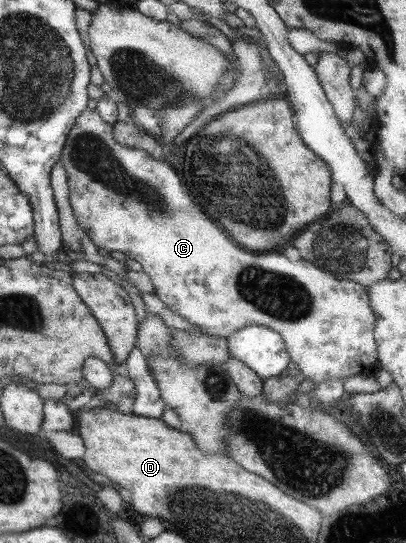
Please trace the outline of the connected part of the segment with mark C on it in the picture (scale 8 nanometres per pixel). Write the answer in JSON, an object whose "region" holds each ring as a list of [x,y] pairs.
{"region":[[[96,109],[82,110],[80,116],[74,121],[73,128],[65,140],[65,148],[61,152],[61,163],[67,172],[67,187],[69,191],[69,206],[76,220],[76,225],[84,231],[84,234],[96,245],[108,251],[122,252],[124,256],[132,259],[142,267],[142,272],[148,275],[153,286],[153,293],[174,313],[181,316],[184,321],[192,324],[200,333],[209,334],[210,336],[218,336],[227,338],[232,333],[244,329],[246,326],[264,326],[282,337],[285,343],[286,352],[289,354],[289,362],[294,363],[301,372],[301,375],[313,382],[320,384],[327,380],[335,378],[346,378],[352,375],[362,375],[362,372],[372,372],[372,364],[376,362],[376,345],[372,338],[372,328],[376,326],[376,312],[372,309],[369,302],[369,294],[367,286],[349,280],[337,280],[336,277],[330,275],[328,271],[320,270],[316,266],[312,266],[306,260],[296,260],[296,262],[288,262],[286,256],[279,254],[250,254],[240,250],[236,244],[232,244],[228,240],[228,236],[214,226],[214,222],[210,222],[210,218],[198,208],[194,206],[192,198],[184,192],[184,186],[180,182],[180,178],[176,176],[176,172],[164,164],[164,161],[152,160],[148,153],[142,156],[142,150],[130,147],[124,147],[118,143],[112,135],[112,127],[109,123],[101,118]]]}

